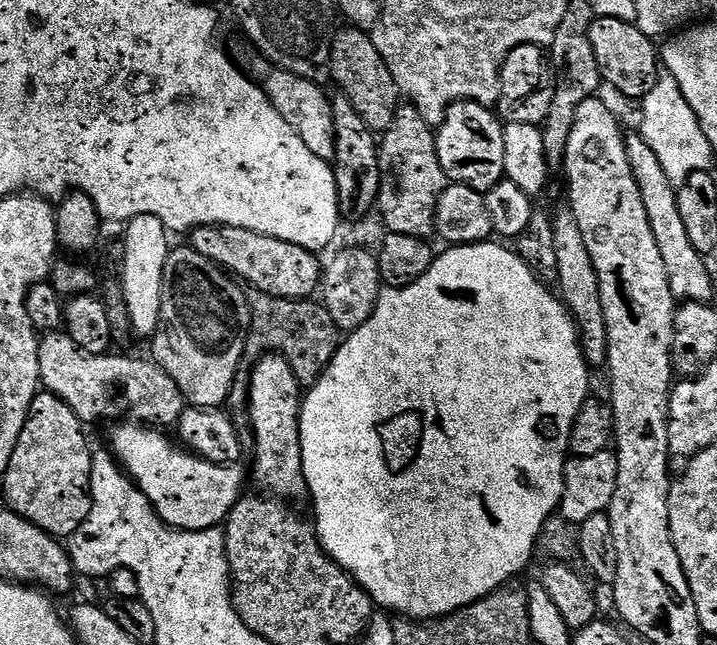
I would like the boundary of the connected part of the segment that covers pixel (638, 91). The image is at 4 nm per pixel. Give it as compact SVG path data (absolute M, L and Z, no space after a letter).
M596 16L590 26L590 46L594 46L594 58L598 62L600 79L608 84L616 92L629 96L635 102L643 100L650 94L656 81L661 79L662 64L658 59L658 48L654 45L653 37L642 34L631 20L619 20L618 18L606 18Z

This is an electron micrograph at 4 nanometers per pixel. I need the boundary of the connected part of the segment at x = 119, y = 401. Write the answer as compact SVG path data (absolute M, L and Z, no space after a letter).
M63 330L40 336L40 382L47 391L62 398L62 402L66 402L85 425L112 420L168 430L178 422L178 418L182 418L186 407L182 390L155 359L135 360L132 356L115 354L95 356L75 346L68 346L65 352L60 352L60 344L68 343L68 333Z

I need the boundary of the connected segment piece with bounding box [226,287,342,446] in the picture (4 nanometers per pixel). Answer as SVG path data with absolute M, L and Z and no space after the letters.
M245 287L243 291L242 300L246 308L248 303L248 308L252 311L252 320L250 316L250 331L246 336L244 358L240 362L240 369L236 372L232 388L228 391L226 411L236 426L238 442L241 446L248 446L254 440L252 422L248 419L248 386L252 365L265 354L283 356L284 361L291 366L292 374L297 381L301 385L311 386L334 358L336 349L342 343L342 333L340 327L334 322L334 318L330 318L323 303L312 304L311 299L278 298L257 288Z

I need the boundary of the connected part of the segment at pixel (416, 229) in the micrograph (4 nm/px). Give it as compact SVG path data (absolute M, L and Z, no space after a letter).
M411 106L397 107L390 126L382 133L378 140L380 149L380 195L378 197L378 213L384 219L387 231L391 234L413 236L419 240L431 237L436 230L436 207L438 198L444 193L446 177L442 170L442 162L438 162L436 149L436 133L433 125L418 114L418 110Z

